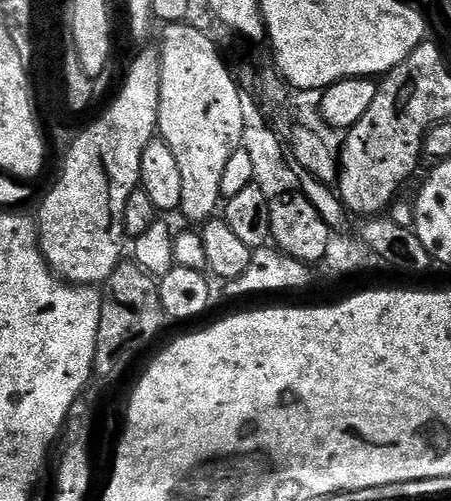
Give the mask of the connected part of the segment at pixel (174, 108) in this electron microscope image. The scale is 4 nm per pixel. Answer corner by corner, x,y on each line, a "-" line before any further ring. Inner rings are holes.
182,21
162,27
157,134
161,141
169,144
173,157
177,159
177,168
181,171
178,213
191,221
188,223
202,224
216,217
221,206
221,175
229,165
233,152
242,147
243,94
236,75
219,55
214,40
205,31
187,25
186,21

